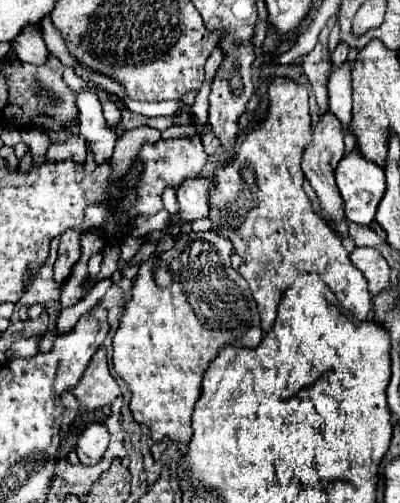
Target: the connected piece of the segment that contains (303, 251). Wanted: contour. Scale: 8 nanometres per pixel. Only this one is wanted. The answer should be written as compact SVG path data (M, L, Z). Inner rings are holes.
M276 78L272 80L268 88L270 96L270 108L266 118L254 126L254 130L246 136L246 140L238 146L238 154L230 164L220 164L216 168L214 176L214 188L210 194L210 220L214 222L214 232L228 238L234 244L234 252L242 256L240 274L250 284L250 290L254 294L254 300L258 304L260 316L262 316L262 330L272 330L276 320L276 308L280 304L280 298L284 296L284 290L304 272L320 274L320 278L326 282L326 286L336 294L338 302L350 310L358 320L366 320L372 304L370 304L370 292L364 274L354 268L350 260L350 252L342 246L340 236L332 230L332 226L320 218L306 196L302 182L304 172L300 168L304 148L312 144L312 126L310 126L310 114L308 114L308 90L302 88L294 80Z

